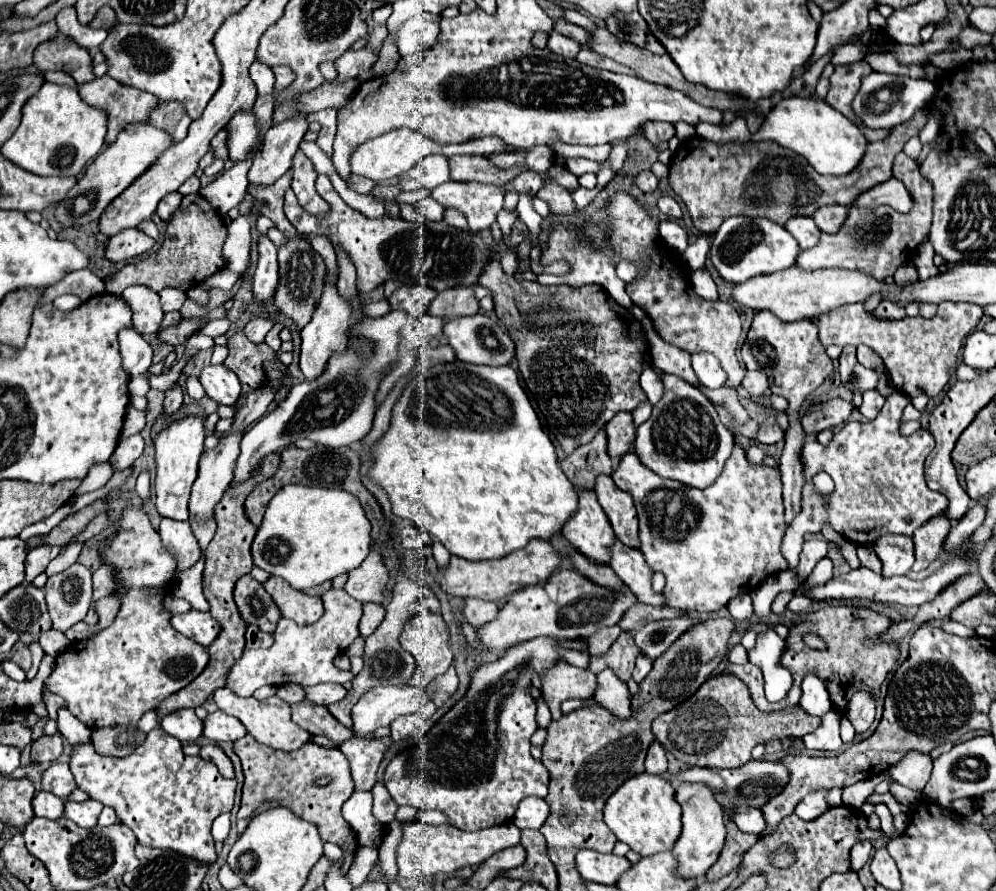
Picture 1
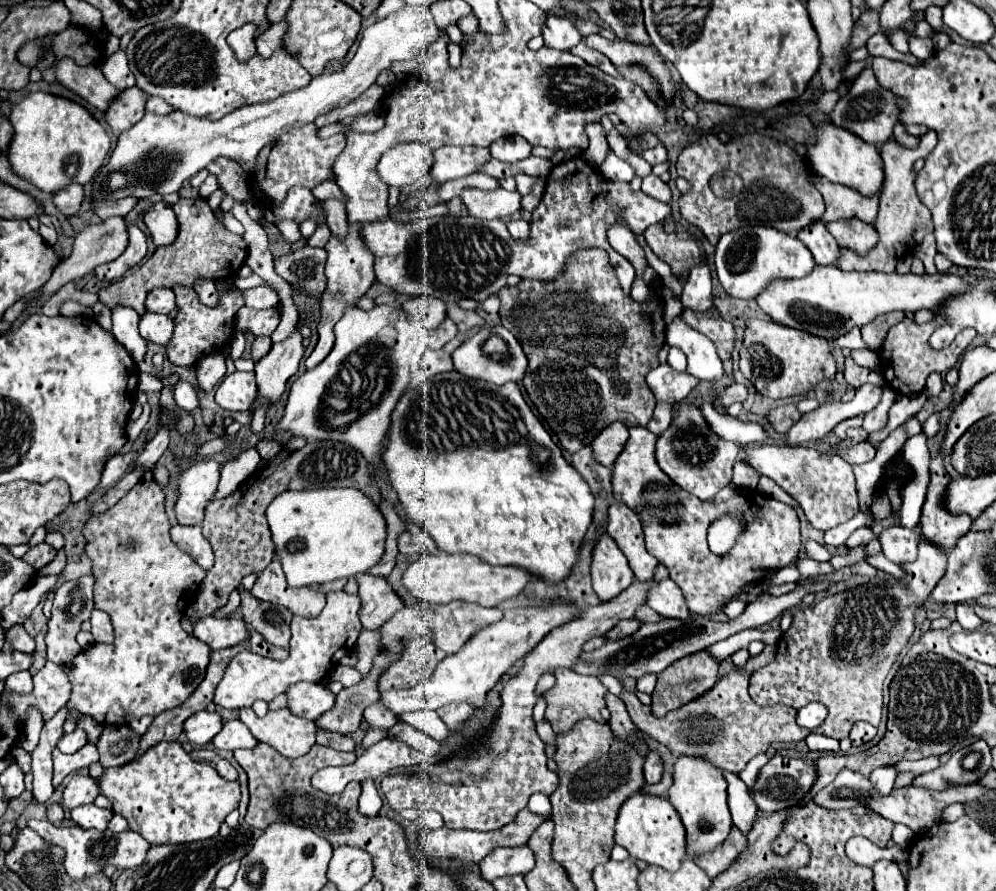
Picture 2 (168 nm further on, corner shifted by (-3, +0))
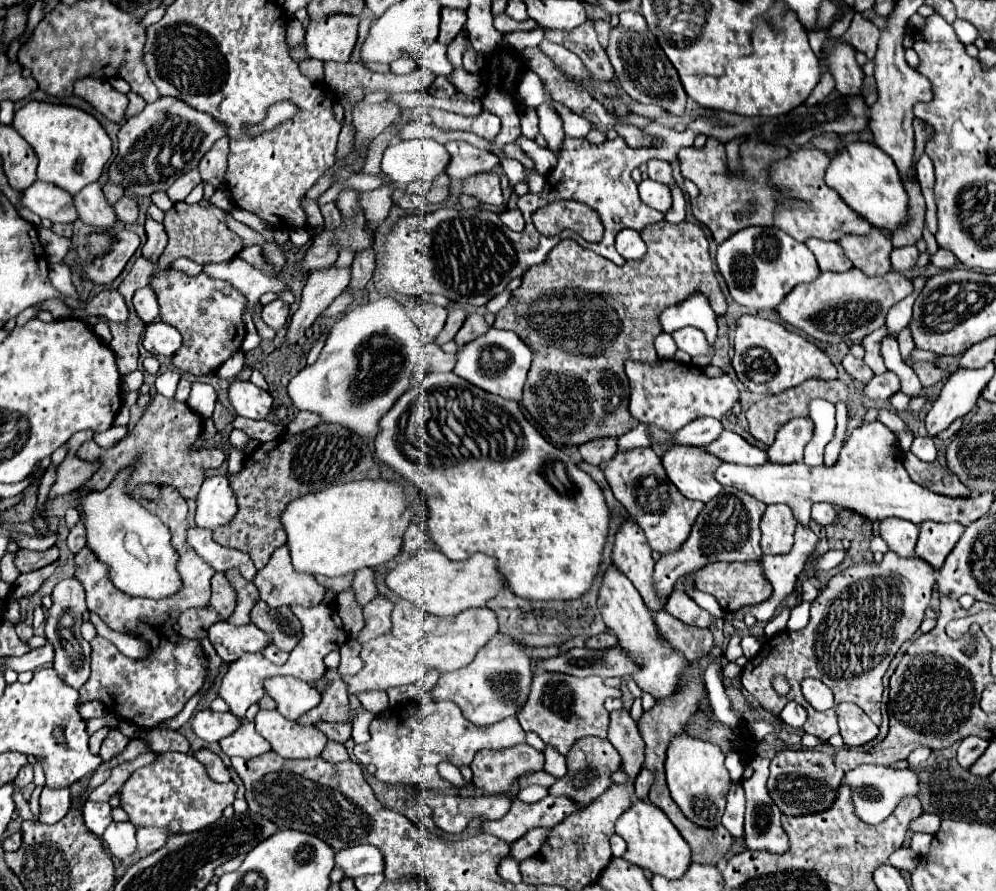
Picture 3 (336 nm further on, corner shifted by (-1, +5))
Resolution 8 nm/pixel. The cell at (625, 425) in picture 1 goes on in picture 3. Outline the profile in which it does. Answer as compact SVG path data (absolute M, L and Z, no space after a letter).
M601 438L595 442L585 442L583 446L579 446L579 452L583 456L585 462L601 466L605 460L611 460L617 452L617 438Z

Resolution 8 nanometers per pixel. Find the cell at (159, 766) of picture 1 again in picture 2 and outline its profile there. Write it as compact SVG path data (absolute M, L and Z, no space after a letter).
M179 741L157 743L141 759L115 769L105 769L99 789L113 803L113 811L129 821L129 829L143 835L151 845L191 843L217 837L221 823L233 809L237 809L241 799L237 781L225 781L211 765L193 761Z

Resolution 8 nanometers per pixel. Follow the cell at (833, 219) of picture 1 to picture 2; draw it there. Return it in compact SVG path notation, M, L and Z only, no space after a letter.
M859 219L835 221L827 225L829 233L835 237L841 249L851 249L857 255L867 255L877 245L877 231Z

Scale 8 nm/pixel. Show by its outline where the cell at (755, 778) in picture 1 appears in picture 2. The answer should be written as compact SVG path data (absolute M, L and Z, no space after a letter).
M775 755L773 759L769 759L769 763L761 769L759 779L751 791L753 801L757 803L761 813L773 813L773 811L785 811L785 809L793 809L803 805L801 799L805 799L805 795L809 793L809 787L813 787L817 779L817 771L815 771L815 763L813 761L805 761L805 759L793 759L793 757L781 757Z

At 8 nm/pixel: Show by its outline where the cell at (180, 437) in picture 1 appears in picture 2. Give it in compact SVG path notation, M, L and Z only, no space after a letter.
M213 459L195 461L179 477L177 519L181 525L201 525L205 509L217 491L221 465Z

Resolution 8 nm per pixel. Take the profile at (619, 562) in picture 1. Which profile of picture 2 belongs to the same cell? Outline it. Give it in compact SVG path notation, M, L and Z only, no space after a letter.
M671 579L657 581L657 585L649 591L647 605L667 619L689 619L691 617L691 611L683 599L681 589Z

